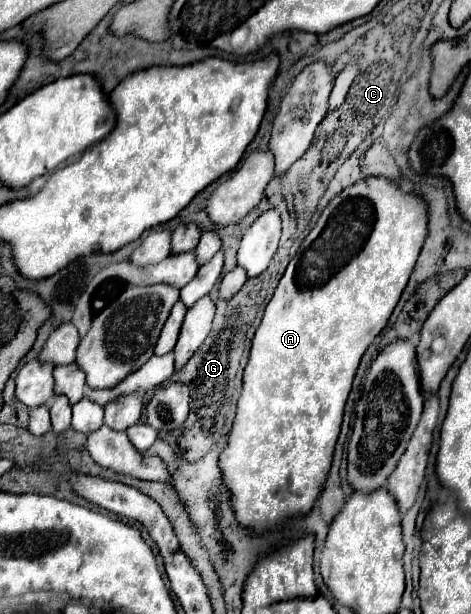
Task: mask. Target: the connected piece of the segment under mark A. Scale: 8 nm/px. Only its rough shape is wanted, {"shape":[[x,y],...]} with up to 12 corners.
{"shape":[[346,188],[254,334],[218,468],[242,528],[324,490],[426,204]]}

